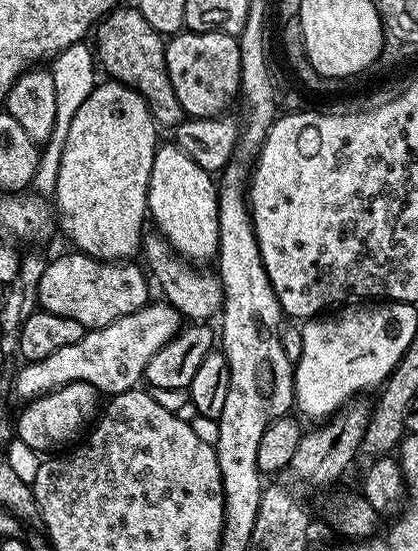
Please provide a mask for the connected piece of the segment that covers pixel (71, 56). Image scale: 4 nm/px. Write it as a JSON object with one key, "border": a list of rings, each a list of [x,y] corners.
{"border":[[[82,43],[67,47],[51,61],[51,72],[55,79],[55,127],[41,149],[39,167],[35,171],[31,186],[32,192],[42,199],[52,198],[56,194],[59,183],[59,159],[63,159],[63,147],[67,143],[67,131],[71,131],[71,119],[75,119],[75,111],[83,107],[87,95],[91,95],[99,81],[94,50],[90,46],[88,49],[87,46],[88,44]]]}

